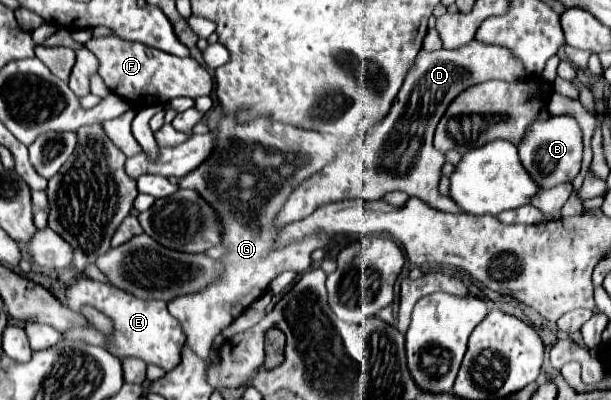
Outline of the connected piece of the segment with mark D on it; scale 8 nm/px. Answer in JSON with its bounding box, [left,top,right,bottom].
[280,40,526,224]

